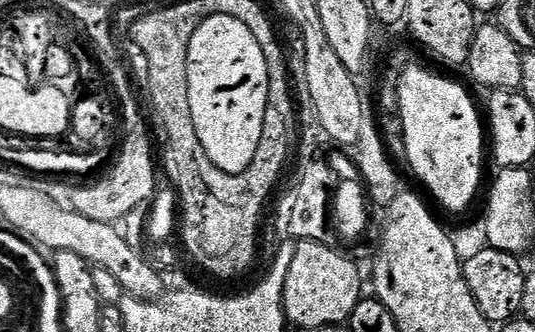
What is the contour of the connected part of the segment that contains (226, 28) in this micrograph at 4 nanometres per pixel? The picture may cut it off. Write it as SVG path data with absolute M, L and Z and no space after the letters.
M211 16L189 42L187 55L187 85L189 86L189 107L193 112L193 126L201 146L205 146L207 159L223 174L243 174L252 167L264 125L266 108L271 96L271 72L267 69L269 57L261 50L253 30L236 16Z

